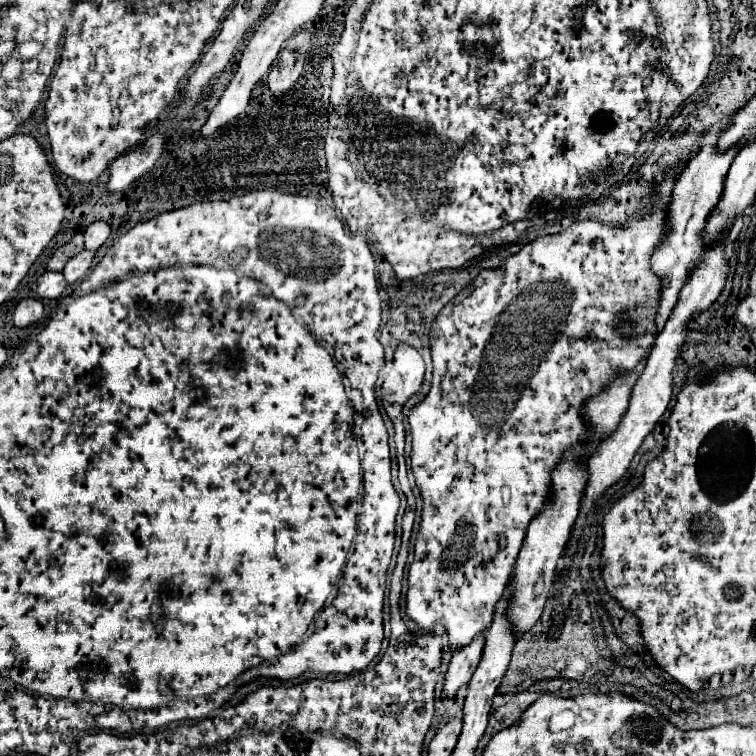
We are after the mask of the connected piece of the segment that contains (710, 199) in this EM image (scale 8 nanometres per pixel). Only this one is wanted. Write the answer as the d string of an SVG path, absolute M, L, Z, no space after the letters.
M734 114L726 122L722 122L722 124L718 122L704 132L702 148L688 162L686 170L682 172L680 180L676 182L676 200L672 200L672 236L668 236L668 244L660 244L660 248L656 248L656 256L652 256L652 268L656 268L656 272L660 272L660 276L664 276L664 296L660 300L660 312L656 314L656 324L660 324L660 330L664 328L664 324L666 324L666 320L668 320L668 316L670 316L670 312L678 300L678 292L680 292L684 280L688 278L690 266L704 252L704 238L702 236L704 236L708 218L710 218L712 210L716 208L716 204L720 202L726 172L740 150L738 144L734 148L724 150L724 152L718 152L718 148L716 148L722 132L726 132L730 128L732 118L734 118Z

